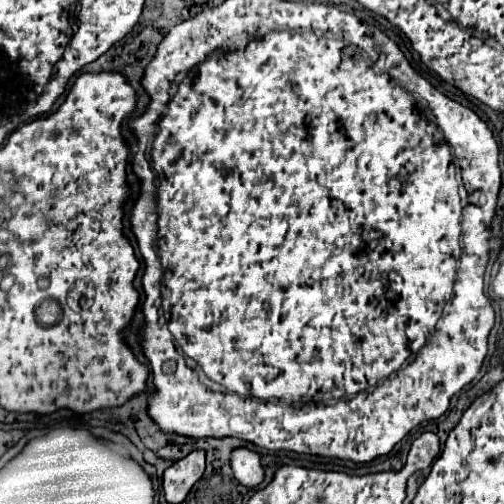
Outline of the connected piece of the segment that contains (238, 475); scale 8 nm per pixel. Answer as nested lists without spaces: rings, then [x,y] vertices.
[[[237,449],[233,451],[233,457],[231,457],[231,463],[233,463],[233,473],[235,473],[235,479],[253,489],[257,485],[263,483],[265,479],[265,469],[261,465],[261,459],[259,459],[259,453],[251,451],[251,449]]]

